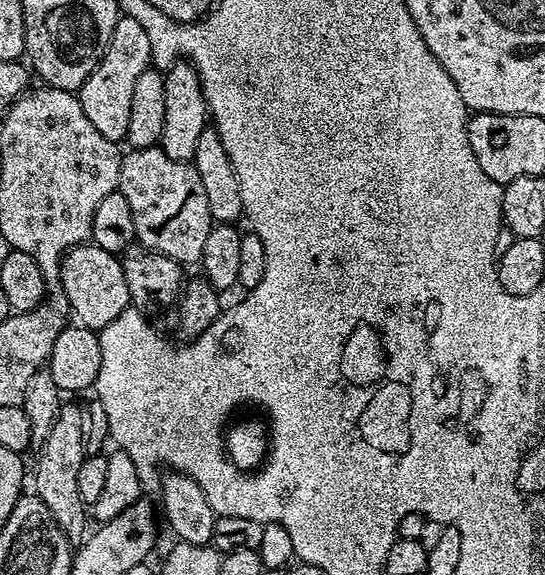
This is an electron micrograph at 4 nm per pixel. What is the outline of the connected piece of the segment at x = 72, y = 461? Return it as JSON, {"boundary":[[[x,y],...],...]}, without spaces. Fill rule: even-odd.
{"boundary":[[[60,404],[57,419],[49,431],[46,443],[41,446],[40,453],[43,454],[35,465],[34,496],[39,497],[45,507],[49,507],[49,515],[53,515],[68,539],[82,538],[88,532],[89,509],[83,504],[81,491],[77,491],[77,475],[81,472],[81,463],[85,456],[83,415],[84,410],[80,406],[78,409],[75,405]]]}

